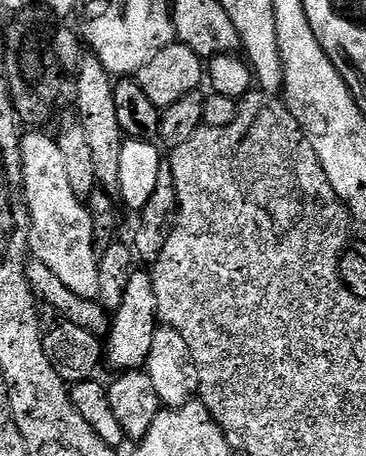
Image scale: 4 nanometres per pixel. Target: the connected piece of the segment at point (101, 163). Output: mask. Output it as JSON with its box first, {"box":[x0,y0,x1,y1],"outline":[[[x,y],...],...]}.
{"box":[75,54,125,190],"outline":[[[91,54],[80,57],[80,63],[75,69],[76,75],[76,112],[78,123],[86,130],[86,139],[90,142],[90,151],[94,154],[94,174],[97,185],[112,190],[120,183],[118,178],[118,161],[122,159],[122,146],[125,142],[124,131],[118,126],[118,114],[114,107],[114,77]]]}

